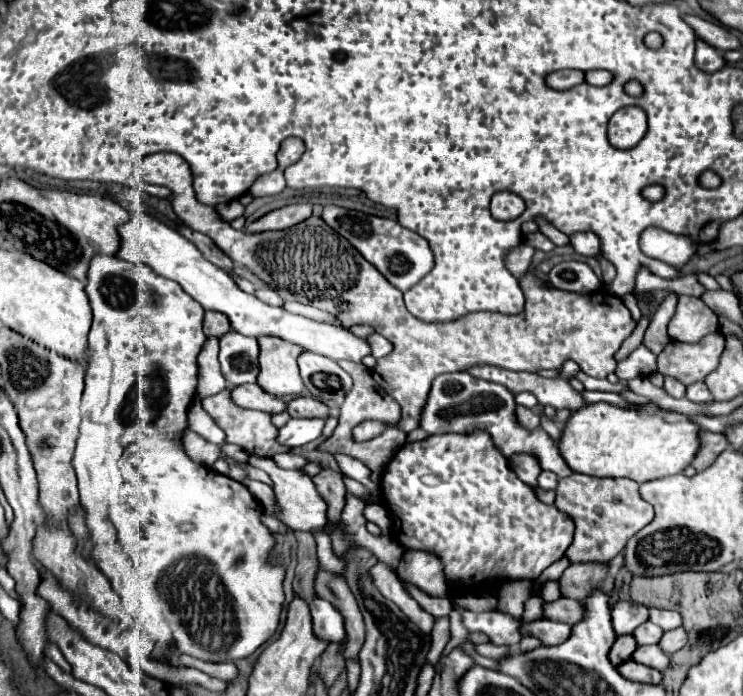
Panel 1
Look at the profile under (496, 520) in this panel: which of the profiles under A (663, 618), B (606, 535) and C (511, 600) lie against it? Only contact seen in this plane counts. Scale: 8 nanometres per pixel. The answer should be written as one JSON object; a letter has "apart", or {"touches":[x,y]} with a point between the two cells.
{"A":"apart","B":{"touches":[573,523]},"C":{"touches":[515,580]}}

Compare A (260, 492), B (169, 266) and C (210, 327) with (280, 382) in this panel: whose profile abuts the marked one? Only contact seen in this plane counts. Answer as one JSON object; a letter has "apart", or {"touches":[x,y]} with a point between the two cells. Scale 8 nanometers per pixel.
{"A":"apart","B":{"touches":[282,339]},"C":"apart"}

